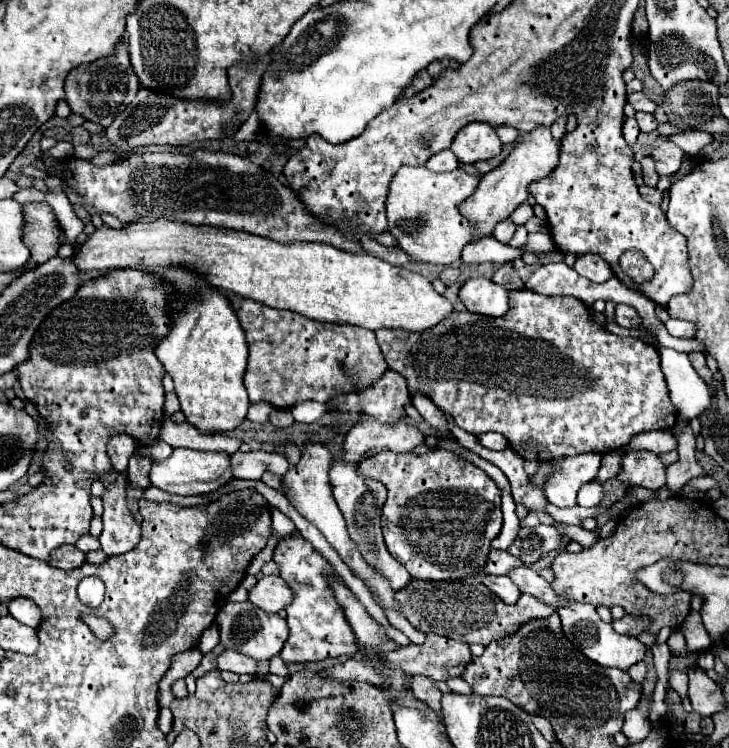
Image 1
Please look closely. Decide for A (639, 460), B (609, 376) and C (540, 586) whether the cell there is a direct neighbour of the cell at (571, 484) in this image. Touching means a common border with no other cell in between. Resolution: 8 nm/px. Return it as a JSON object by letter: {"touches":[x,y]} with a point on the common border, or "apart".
{"A":"apart","B":{"touches":[557,458]},"C":"apart"}

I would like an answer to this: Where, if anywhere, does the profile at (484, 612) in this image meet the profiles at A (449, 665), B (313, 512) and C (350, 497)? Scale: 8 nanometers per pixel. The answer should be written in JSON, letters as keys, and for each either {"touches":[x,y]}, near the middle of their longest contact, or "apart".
{"A":{"touches":[448,637]},"B":{"touches":[398,602]},"C":{"touches":[405,586]}}

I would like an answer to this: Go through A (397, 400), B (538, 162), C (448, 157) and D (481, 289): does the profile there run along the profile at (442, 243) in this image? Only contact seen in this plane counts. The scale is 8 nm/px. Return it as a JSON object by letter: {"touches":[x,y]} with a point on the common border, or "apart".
{"A":"apart","B":{"touches":[464,215]},"C":{"touches":[440,172]},"D":"apart"}

